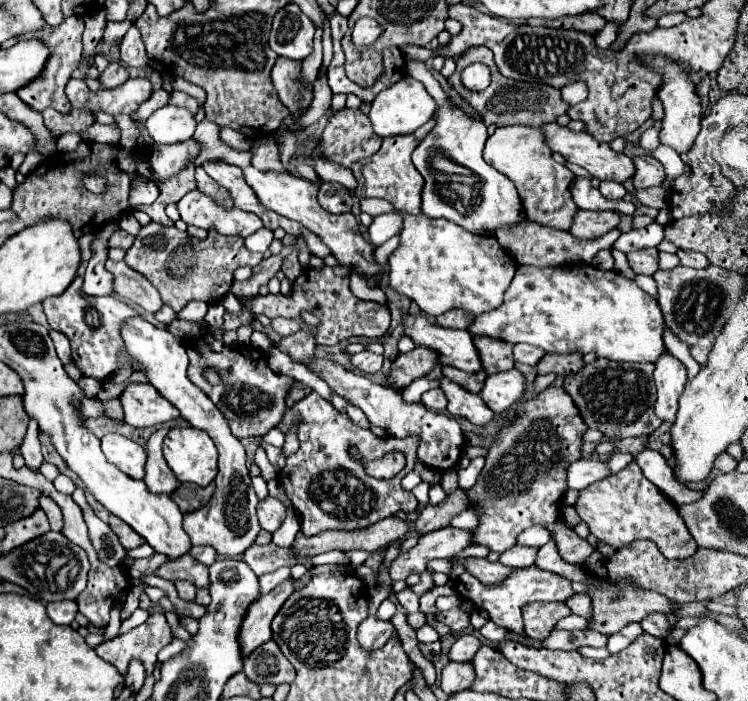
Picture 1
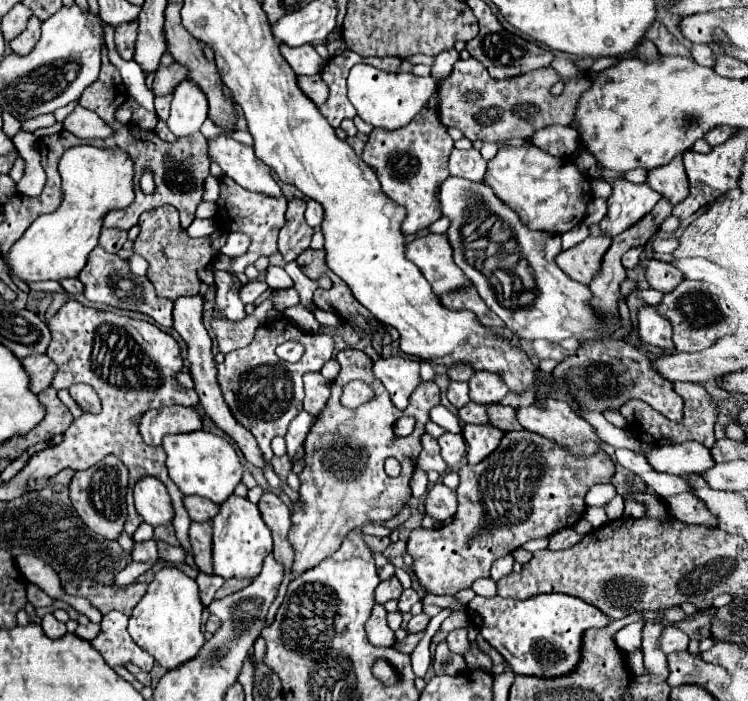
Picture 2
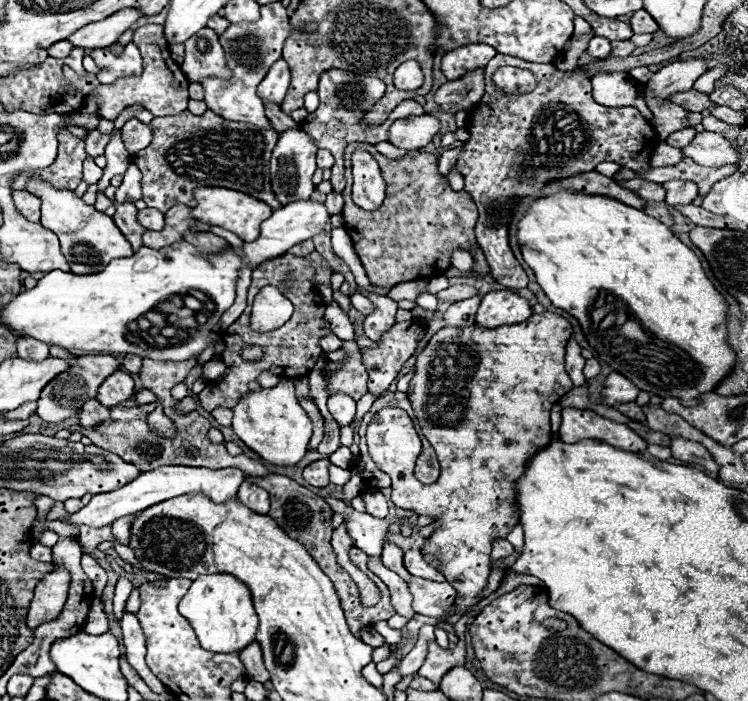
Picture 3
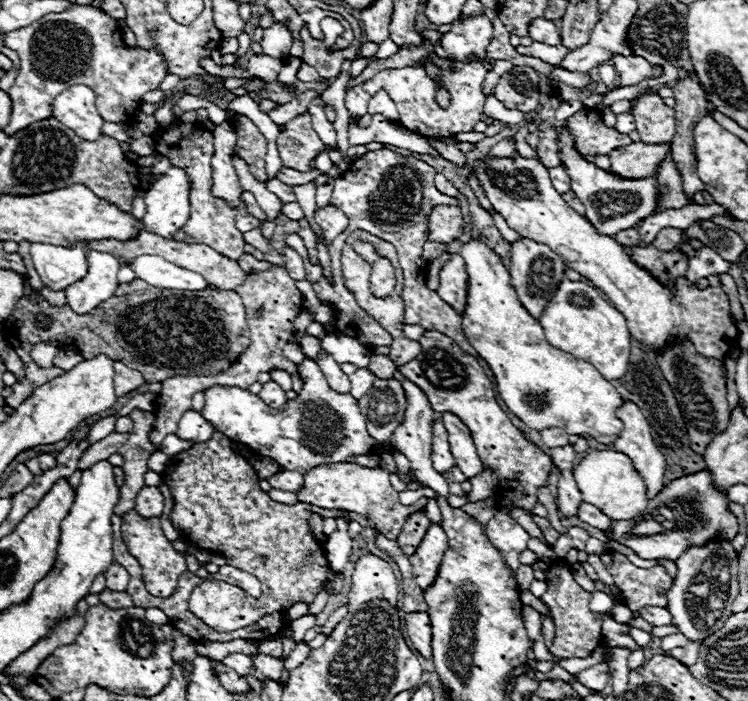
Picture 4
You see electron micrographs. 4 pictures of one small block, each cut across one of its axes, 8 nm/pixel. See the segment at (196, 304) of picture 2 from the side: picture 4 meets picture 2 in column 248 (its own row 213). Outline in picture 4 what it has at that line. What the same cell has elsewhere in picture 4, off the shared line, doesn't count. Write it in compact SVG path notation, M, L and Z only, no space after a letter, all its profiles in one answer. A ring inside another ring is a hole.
M436 206L430 216L430 240L454 242L464 232L464 218L458 206Z

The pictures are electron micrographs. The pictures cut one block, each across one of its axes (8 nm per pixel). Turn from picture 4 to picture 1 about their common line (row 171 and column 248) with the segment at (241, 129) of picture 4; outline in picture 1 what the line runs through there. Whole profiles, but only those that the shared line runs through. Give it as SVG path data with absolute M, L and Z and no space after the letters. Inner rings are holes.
M160 228L160 232L150 236L136 236L132 248L126 250L126 264L146 276L156 290L160 292L164 304L174 312L180 312L186 302L202 300L208 304L220 302L234 282L234 270L238 266L256 266L262 260L262 254L250 252L244 246L242 236L222 236L216 230L210 230L204 244L198 238L178 232L176 228ZM174 230L174 232L172 232ZM168 236L174 236L174 242L168 242Z

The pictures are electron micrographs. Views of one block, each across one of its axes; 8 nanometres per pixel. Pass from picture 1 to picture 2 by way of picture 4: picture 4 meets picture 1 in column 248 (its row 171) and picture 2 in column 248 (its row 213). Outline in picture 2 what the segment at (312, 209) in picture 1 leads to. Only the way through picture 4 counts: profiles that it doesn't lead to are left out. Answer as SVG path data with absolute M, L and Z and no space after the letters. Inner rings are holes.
M228 136L208 142L208 156L216 160L226 176L236 180L242 188L266 196L284 196L270 168L254 156L252 146L244 146Z

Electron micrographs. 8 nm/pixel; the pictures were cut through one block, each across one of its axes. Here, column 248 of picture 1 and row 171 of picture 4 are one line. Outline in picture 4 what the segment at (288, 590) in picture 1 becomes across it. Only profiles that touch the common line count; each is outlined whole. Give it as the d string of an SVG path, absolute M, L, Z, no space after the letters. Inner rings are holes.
M632 142L624 148L616 148L616 152L610 152L610 168L608 172L620 176L620 178L648 178L656 172L656 166L664 160L664 154L670 152L668 144L644 144L644 142Z

